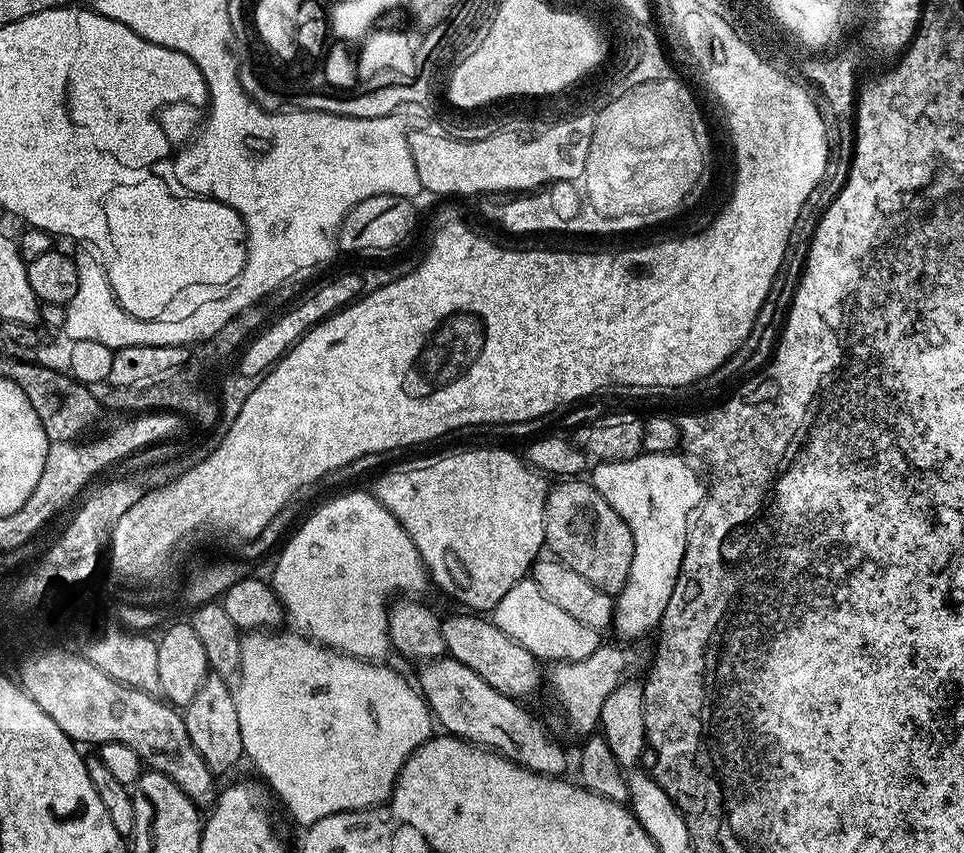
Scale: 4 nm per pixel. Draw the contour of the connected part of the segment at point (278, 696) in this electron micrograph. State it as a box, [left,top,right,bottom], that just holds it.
[234,630,434,826]

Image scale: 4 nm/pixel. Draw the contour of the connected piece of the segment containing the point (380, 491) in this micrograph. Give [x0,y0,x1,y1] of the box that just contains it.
[374,448,550,614]

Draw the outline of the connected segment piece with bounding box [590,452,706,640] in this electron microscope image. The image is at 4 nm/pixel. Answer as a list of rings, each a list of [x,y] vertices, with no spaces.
[[[644,452],[629,460],[606,460],[591,469],[591,484],[630,526],[634,538],[634,562],[630,562],[628,581],[615,597],[611,622],[624,640],[636,640],[651,628],[653,631],[664,617],[670,594],[674,594],[690,521],[706,495],[705,481],[700,481],[687,462],[676,452]]]

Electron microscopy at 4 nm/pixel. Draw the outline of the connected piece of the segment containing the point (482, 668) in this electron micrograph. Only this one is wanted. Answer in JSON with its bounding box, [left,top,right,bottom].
[440,610,542,702]

